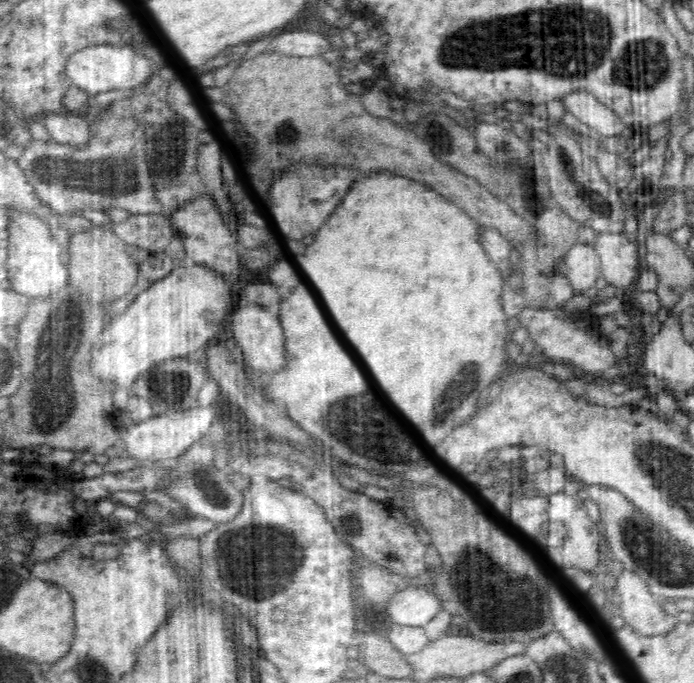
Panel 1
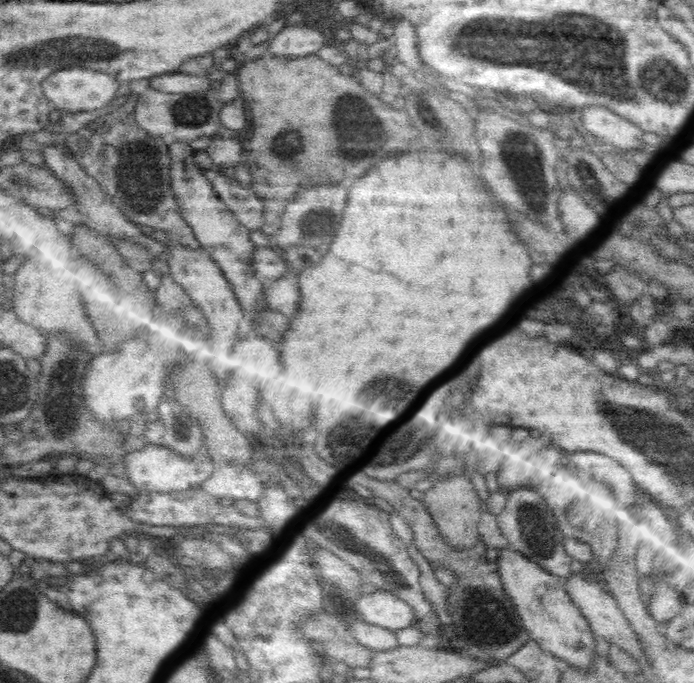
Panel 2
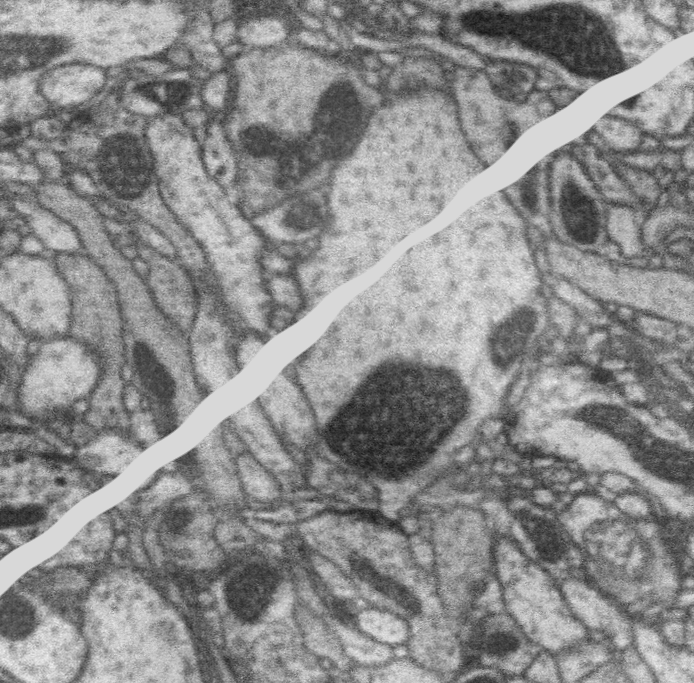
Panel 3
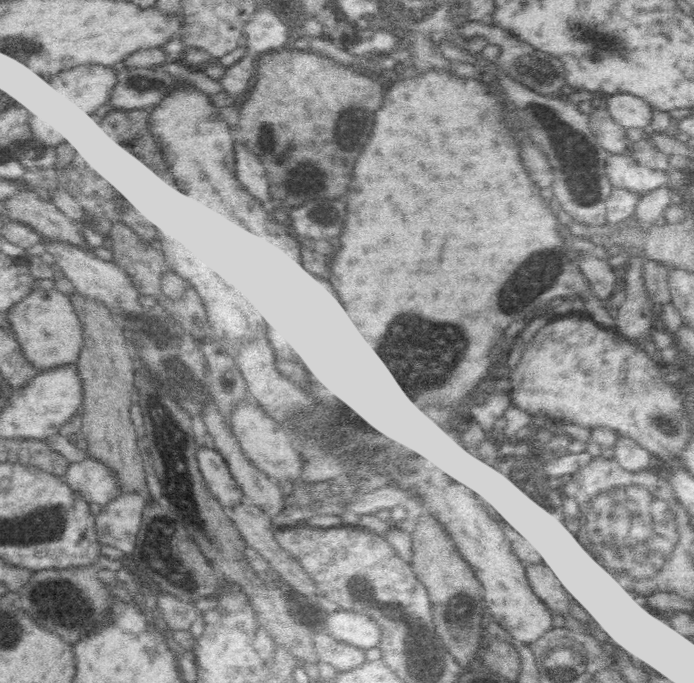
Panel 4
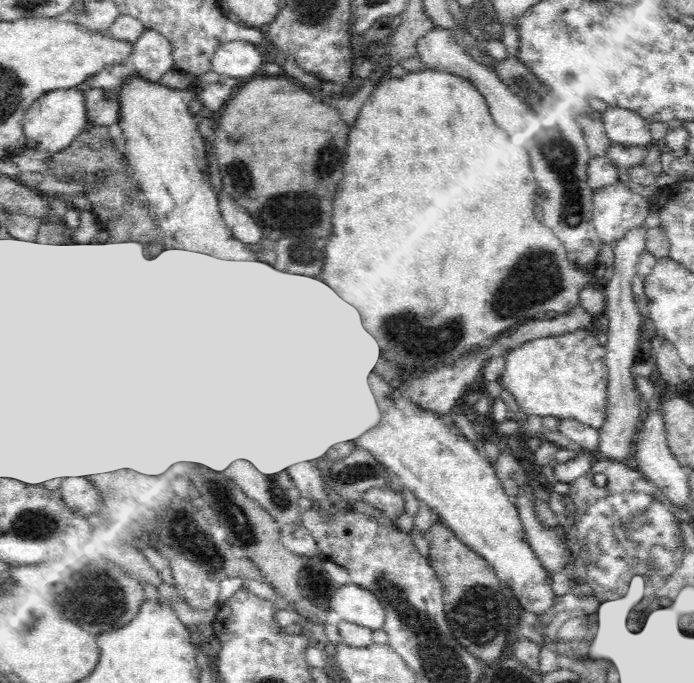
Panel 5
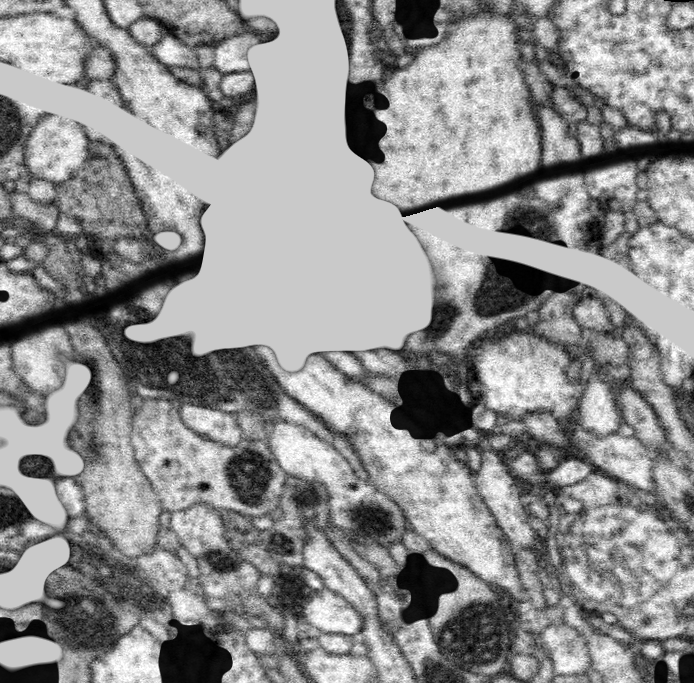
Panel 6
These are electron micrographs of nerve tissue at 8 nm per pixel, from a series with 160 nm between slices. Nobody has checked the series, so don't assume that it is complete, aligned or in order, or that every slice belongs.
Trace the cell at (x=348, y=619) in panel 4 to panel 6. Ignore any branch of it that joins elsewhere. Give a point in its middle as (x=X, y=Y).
(x=325, y=611)

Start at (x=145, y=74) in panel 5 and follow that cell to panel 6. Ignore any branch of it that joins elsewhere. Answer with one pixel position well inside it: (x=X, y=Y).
(x=171, y=52)

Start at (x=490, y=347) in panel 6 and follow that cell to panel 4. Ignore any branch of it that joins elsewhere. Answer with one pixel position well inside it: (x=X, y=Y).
(x=569, y=368)

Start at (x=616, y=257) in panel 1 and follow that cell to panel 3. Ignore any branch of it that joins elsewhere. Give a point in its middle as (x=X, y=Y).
(x=624, y=224)

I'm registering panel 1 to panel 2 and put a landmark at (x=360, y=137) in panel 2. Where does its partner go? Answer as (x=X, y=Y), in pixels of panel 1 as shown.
(x=349, y=140)

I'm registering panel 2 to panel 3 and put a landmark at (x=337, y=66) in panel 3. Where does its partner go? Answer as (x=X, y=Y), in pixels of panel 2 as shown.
(x=347, y=84)

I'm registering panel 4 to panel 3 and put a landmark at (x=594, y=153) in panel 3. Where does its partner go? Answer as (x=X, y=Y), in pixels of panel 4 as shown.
(x=600, y=121)

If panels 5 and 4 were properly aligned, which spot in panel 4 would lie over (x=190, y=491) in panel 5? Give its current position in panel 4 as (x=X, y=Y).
(x=170, y=516)

